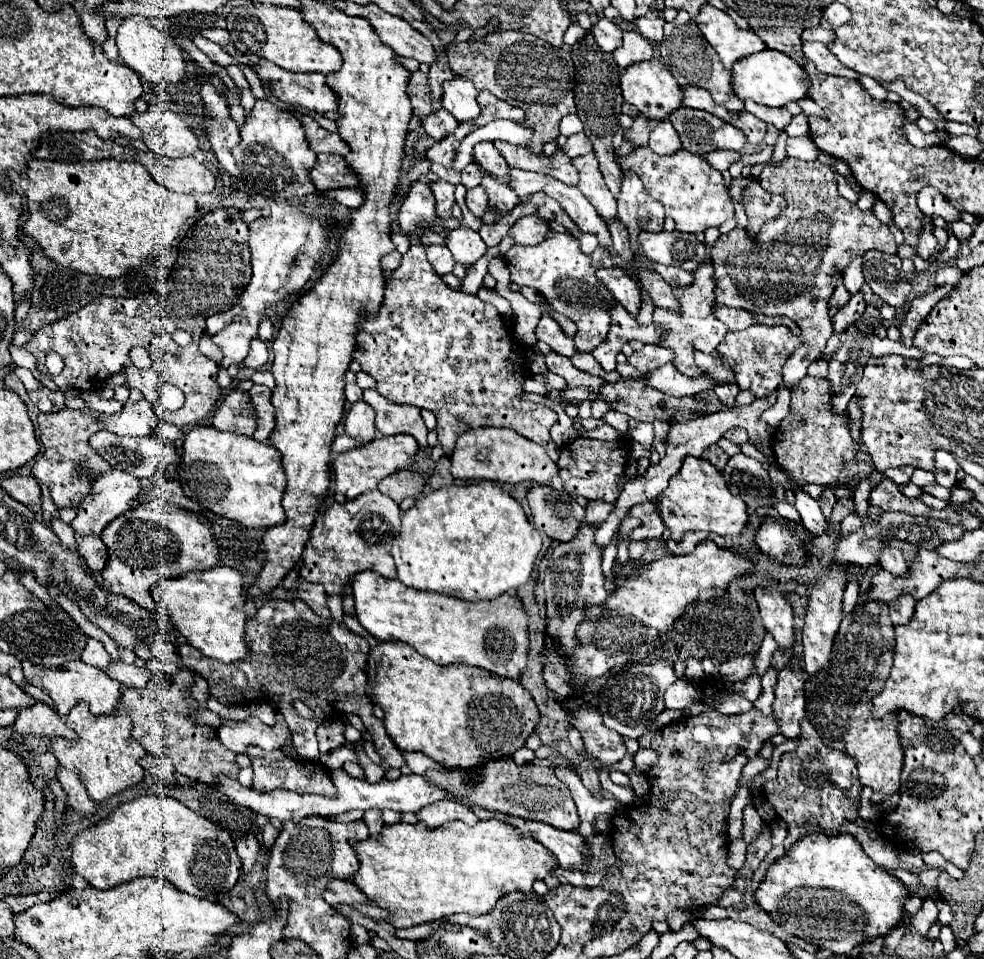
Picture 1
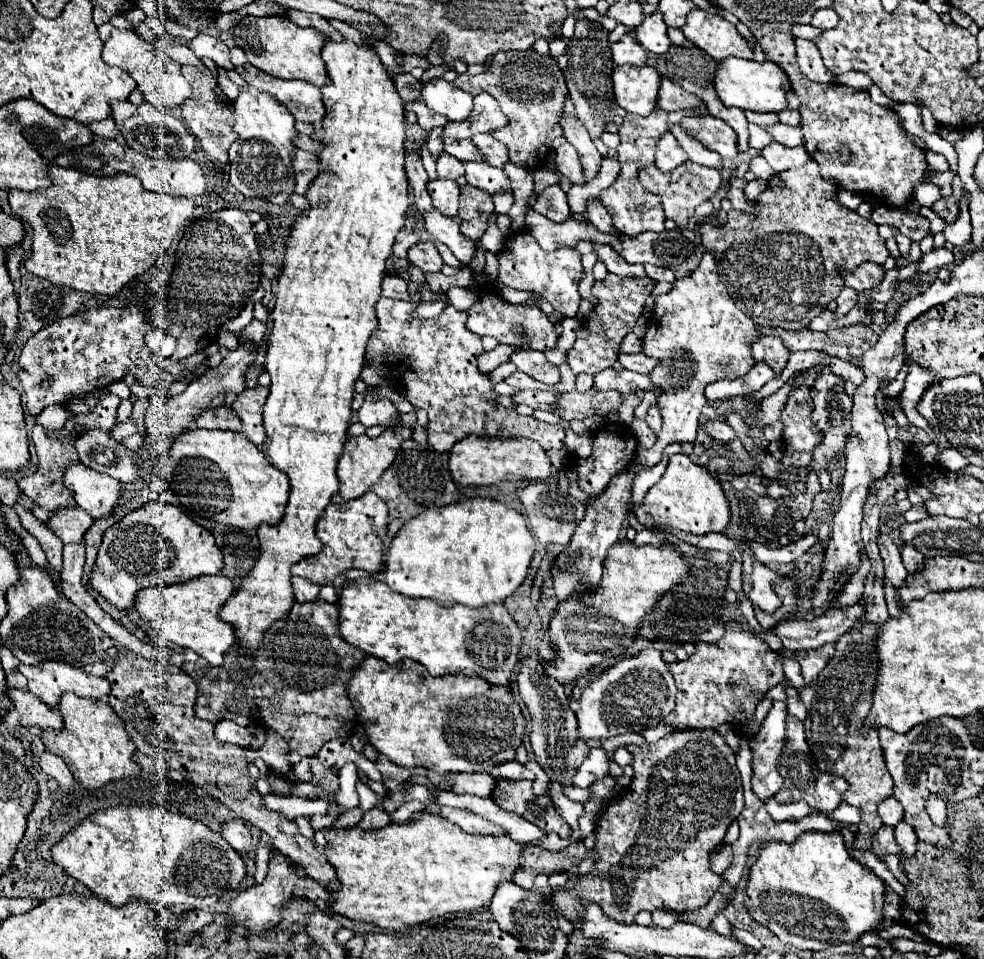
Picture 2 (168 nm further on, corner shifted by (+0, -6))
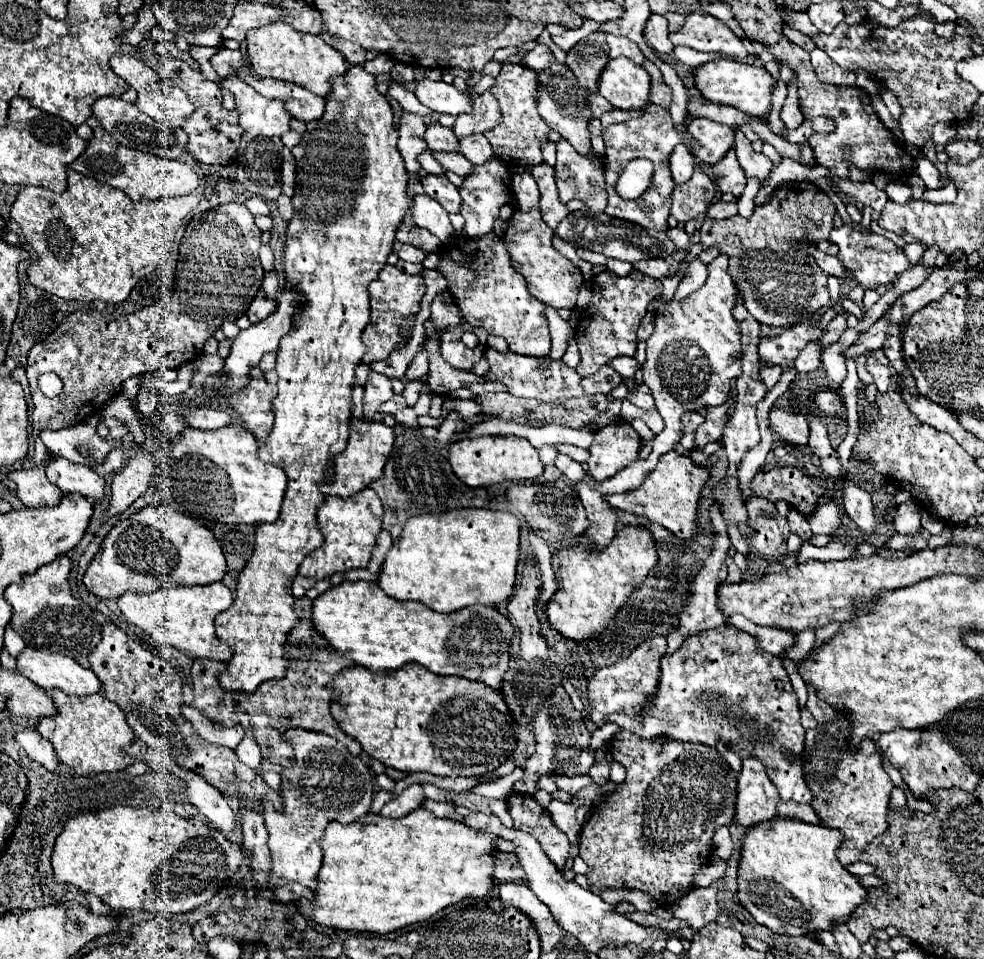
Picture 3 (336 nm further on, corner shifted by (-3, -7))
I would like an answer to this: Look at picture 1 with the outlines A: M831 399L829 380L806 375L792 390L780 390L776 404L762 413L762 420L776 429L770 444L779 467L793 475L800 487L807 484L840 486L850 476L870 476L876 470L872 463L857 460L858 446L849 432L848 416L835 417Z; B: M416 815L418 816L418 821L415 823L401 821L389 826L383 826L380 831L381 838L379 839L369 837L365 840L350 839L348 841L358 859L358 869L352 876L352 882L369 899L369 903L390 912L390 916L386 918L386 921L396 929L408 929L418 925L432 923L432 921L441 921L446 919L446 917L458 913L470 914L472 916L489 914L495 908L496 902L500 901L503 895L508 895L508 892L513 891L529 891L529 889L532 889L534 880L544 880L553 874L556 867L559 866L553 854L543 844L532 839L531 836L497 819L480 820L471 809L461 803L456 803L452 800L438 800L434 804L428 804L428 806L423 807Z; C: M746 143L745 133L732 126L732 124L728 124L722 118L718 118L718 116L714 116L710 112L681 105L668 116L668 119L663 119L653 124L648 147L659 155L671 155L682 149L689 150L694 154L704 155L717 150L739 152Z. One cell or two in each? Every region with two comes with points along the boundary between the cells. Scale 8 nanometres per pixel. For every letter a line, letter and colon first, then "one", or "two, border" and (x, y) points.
A: two, border (790, 390), (789, 411), (777, 429)
B: two, border (418, 820), (429, 827), (436, 827), (450, 819), (460, 820), (470, 826), (480, 820)
C: two, border (668, 118), (680, 139), (682, 148)

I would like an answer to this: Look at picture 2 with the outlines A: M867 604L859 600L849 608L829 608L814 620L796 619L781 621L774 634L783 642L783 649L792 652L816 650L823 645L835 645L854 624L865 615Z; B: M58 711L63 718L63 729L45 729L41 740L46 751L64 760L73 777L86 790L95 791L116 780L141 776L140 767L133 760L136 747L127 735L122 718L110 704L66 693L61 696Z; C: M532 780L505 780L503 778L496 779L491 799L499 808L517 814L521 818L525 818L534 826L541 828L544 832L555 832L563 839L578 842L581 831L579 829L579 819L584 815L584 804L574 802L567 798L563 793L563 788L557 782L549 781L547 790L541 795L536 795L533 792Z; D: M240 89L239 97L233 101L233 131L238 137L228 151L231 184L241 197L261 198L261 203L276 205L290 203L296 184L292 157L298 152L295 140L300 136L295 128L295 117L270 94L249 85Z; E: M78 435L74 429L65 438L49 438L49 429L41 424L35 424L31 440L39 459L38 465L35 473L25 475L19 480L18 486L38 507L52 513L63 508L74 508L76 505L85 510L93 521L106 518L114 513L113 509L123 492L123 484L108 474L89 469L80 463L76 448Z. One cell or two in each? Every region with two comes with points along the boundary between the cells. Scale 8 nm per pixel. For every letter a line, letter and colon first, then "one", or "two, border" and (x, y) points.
A: one
B: one
C: two, border (548, 788), (554, 809), (570, 826), (571, 831), (568, 838)
D: one
E: two, border (79, 463), (72, 464), (63, 474), (64, 485), (76, 504)

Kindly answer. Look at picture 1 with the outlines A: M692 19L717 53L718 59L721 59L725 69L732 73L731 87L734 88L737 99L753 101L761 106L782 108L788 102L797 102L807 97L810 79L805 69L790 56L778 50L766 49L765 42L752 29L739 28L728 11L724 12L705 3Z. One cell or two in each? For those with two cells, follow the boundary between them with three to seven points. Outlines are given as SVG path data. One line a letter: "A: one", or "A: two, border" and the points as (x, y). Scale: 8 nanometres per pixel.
A: two, border (766, 49), (761, 49), (744, 58), (740, 58), (731, 67), (730, 71)

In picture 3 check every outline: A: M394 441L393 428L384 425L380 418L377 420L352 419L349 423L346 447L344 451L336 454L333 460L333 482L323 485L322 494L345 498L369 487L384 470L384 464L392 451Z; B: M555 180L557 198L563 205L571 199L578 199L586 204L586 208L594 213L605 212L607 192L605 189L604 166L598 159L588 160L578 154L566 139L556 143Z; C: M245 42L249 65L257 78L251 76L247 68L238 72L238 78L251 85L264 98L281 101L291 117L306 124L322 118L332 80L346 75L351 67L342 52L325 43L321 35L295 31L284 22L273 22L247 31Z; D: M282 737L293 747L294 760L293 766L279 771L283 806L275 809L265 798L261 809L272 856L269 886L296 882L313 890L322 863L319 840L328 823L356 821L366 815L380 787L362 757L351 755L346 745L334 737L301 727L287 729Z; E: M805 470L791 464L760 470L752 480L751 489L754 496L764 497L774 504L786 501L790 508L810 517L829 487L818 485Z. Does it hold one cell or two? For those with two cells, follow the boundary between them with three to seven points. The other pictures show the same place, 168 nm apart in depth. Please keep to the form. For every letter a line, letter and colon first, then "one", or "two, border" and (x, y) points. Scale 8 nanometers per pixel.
A: one
B: one
C: two, border (257, 78), (270, 77), (288, 80), (324, 98)
D: one
E: one

